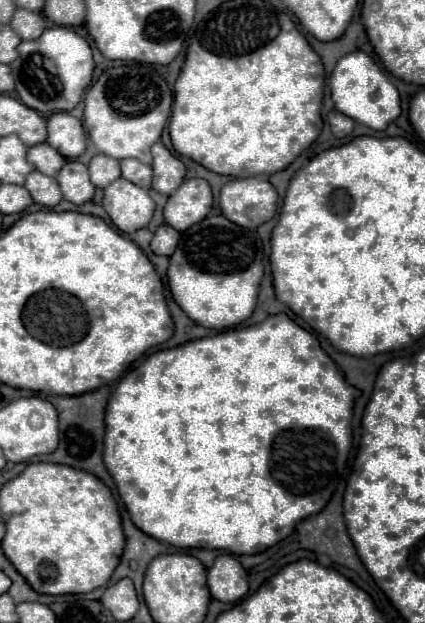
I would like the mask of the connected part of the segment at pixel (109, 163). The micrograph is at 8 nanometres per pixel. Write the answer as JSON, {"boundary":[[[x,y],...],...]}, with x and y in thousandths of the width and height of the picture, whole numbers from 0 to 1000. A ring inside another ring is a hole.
{"boundary":[[[224,249],[209,262],[209,281],[214,281],[214,294],[242,303],[252,300],[252,294],[266,294],[271,287],[285,284],[280,258],[252,249]]]}

